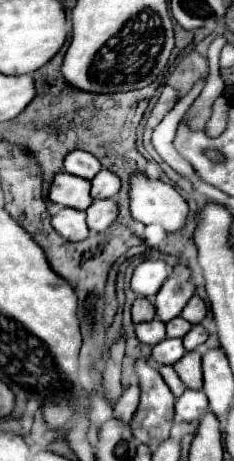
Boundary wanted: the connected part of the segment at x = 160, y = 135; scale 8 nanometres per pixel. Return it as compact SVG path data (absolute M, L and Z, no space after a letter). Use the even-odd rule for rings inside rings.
M200 78L200 80L192 86L192 90L190 90L186 96L182 96L182 98L178 100L178 104L164 116L164 120L154 128L154 134L152 134L152 144L154 144L156 152L164 158L164 162L166 162L168 166L172 166L172 168L174 168L178 174L182 174L182 176L194 174L194 168L174 150L172 138L174 138L174 132L176 132L176 126L178 126L180 118L186 114L186 110L192 106L192 102L200 96L204 84L206 84L206 80Z

